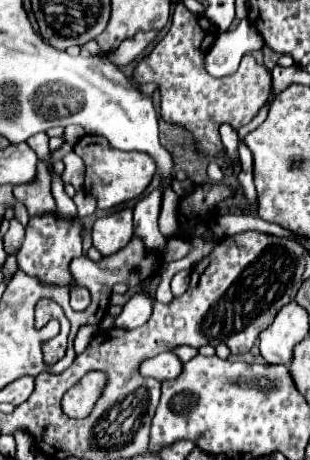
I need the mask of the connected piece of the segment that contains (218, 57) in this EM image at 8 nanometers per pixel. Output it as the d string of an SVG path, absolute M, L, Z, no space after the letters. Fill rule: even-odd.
M241 19L241 23L233 31L217 33L215 43L207 51L207 71L213 77L233 75L243 53L249 53L251 49L259 51L263 45L263 37L259 35L259 31L255 31L255 27L251 27L249 19Z

